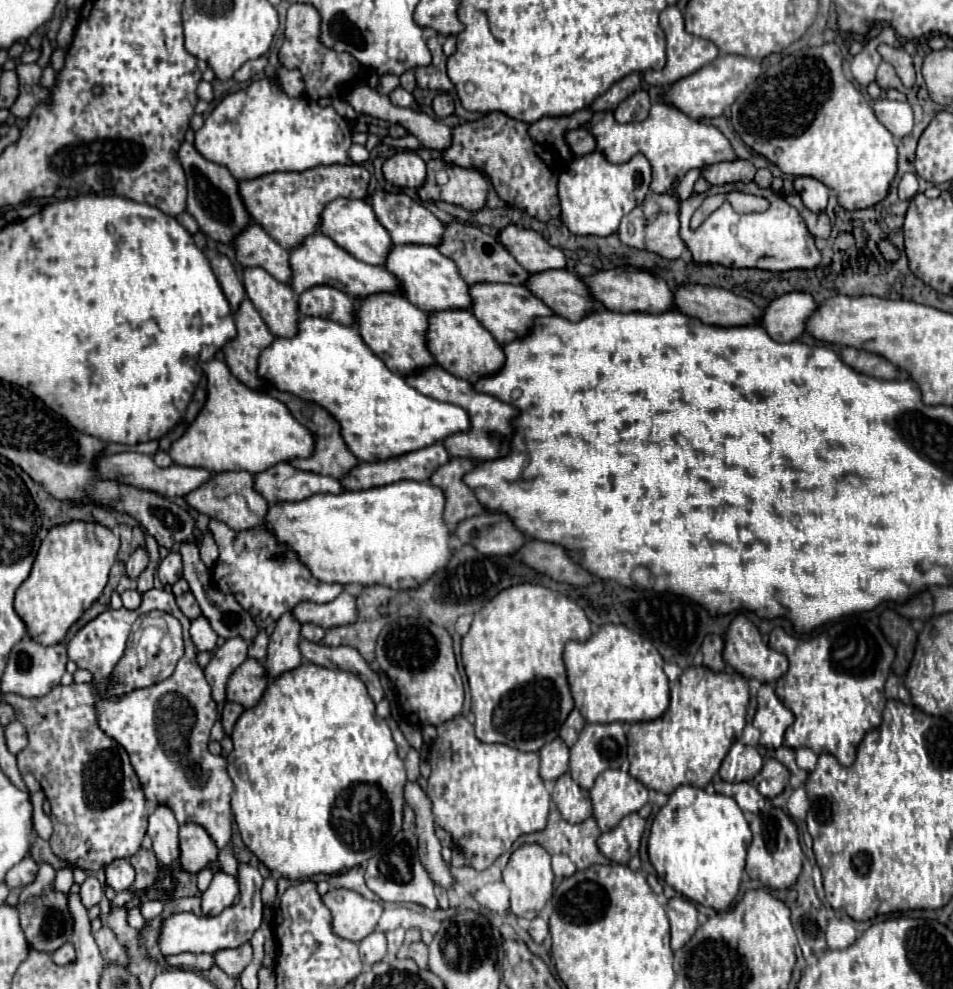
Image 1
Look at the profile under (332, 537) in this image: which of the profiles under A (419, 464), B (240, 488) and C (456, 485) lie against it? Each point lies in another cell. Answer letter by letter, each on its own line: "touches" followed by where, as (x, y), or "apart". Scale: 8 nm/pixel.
A: touches (388, 484)
B: touches (266, 516)
C: touches (444, 503)

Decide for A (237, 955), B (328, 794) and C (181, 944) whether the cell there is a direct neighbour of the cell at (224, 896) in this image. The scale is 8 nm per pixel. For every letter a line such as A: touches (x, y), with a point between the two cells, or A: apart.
A: apart
B: apart
C: touches (228, 906)

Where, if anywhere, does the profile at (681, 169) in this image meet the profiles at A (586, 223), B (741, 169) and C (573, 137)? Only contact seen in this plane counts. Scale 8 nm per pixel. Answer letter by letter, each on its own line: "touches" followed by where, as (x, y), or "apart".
A: touches (628, 160)
B: touches (719, 162)
C: touches (593, 136)

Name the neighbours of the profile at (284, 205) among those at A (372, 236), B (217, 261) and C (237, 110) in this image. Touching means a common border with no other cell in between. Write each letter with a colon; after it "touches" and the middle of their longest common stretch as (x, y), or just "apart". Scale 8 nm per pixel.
A: touches (334, 200)
B: apart
C: touches (294, 170)

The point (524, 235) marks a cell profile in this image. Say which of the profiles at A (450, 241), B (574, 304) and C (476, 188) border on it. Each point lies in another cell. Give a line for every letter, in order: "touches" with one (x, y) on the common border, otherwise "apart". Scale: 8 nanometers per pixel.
A: touches (513, 256)
B: touches (548, 270)
C: apart

